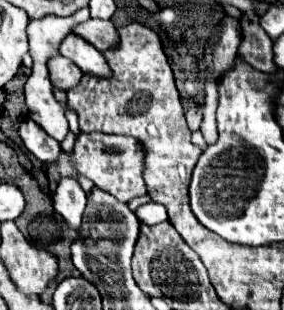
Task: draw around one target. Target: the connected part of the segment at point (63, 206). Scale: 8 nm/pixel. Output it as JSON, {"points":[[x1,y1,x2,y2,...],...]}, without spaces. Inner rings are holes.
{"points":[[61,177,57,191,53,195,53,207,59,215,65,217,67,225,73,229,81,227,81,217,85,211,87,195,73,177]]}

